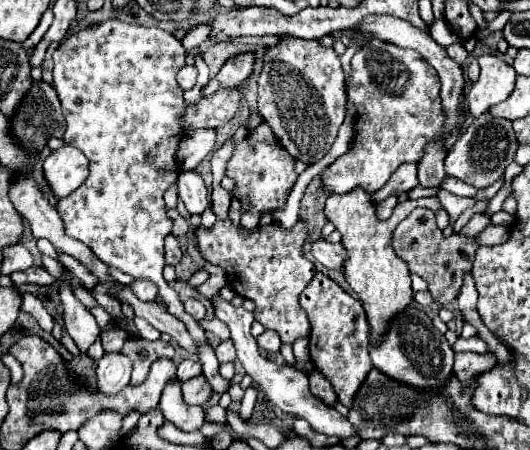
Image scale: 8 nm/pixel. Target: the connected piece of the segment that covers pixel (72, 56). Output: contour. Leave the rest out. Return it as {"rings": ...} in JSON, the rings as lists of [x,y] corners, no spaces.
{"rings":[[[105,20],[95,28],[83,28],[63,40],[61,46],[53,52],[53,62],[53,86],[59,94],[63,116],[67,122],[63,140],[79,148],[89,160],[87,180],[67,198],[61,198],[57,202],[57,212],[65,224],[65,232],[71,238],[87,244],[95,252],[95,256],[107,266],[131,274],[133,278],[145,278],[157,284],[159,298],[163,300],[165,308],[187,326],[191,338],[197,342],[203,374],[207,376],[213,390],[223,394],[229,382],[223,380],[217,372],[219,362],[213,346],[205,336],[205,330],[199,328],[199,324],[183,310],[177,292],[163,278],[163,238],[171,234],[173,228],[173,220],[167,216],[163,194],[169,186],[175,184],[179,172],[177,150],[185,132],[185,104],[183,90],[177,84],[175,76],[179,68],[185,66],[185,48],[171,32],[165,32],[161,28],[145,28],[121,20]]]}

